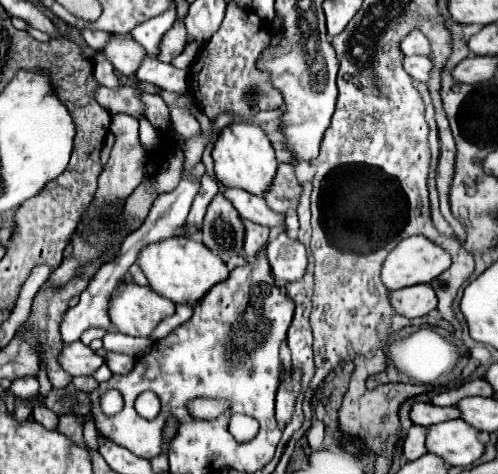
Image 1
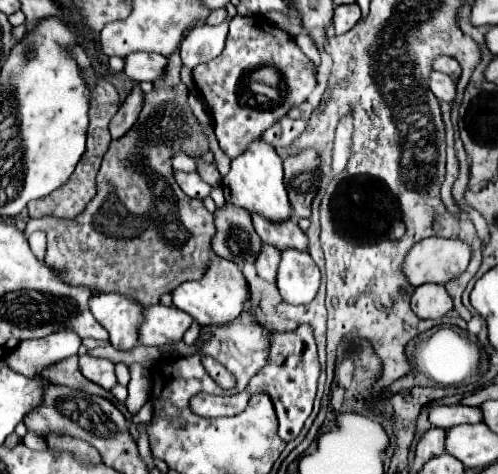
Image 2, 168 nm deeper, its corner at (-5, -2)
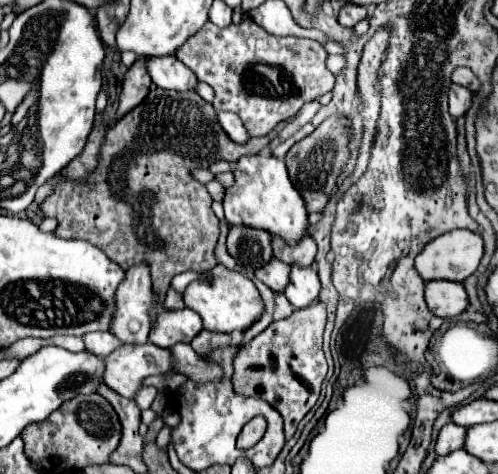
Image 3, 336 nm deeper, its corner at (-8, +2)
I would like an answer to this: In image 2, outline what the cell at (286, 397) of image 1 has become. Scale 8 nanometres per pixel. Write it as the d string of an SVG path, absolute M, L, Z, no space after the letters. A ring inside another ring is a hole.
M309 324L297 326L291 332L271 332L269 338L269 360L261 372L257 372L249 384L247 394L267 394L275 406L277 418L279 418L279 436L283 442L289 442L299 436L305 420L309 418L313 410L313 400L317 392L317 380L321 374L319 358L317 358L317 346L313 338L313 330Z

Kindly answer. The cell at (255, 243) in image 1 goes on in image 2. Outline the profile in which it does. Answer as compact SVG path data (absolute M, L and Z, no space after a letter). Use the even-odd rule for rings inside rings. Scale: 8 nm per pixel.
M269 244L263 246L261 256L257 258L255 266L257 266L257 276L267 280L267 282L275 282L277 280L277 266L281 260L281 252Z

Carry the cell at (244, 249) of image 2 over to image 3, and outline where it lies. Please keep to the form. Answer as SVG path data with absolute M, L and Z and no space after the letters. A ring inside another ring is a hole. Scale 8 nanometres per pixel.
M230 226L228 232L228 254L244 268L260 268L272 258L270 234L248 226Z

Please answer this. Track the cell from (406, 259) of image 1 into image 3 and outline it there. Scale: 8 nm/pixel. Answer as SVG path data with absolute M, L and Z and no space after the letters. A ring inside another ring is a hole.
M452 230L446 232L438 238L434 238L432 242L428 242L424 246L424 250L416 256L416 270L418 274L430 282L430 280L454 280L454 282L462 282L464 278L468 278L470 274L474 274L474 270L480 264L482 258L482 238L476 232L470 230Z

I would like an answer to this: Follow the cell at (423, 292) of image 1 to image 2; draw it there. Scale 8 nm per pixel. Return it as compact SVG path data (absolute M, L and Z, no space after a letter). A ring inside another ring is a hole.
M423 284L415 288L411 296L411 308L419 318L443 318L449 310L453 310L453 300L445 286Z

